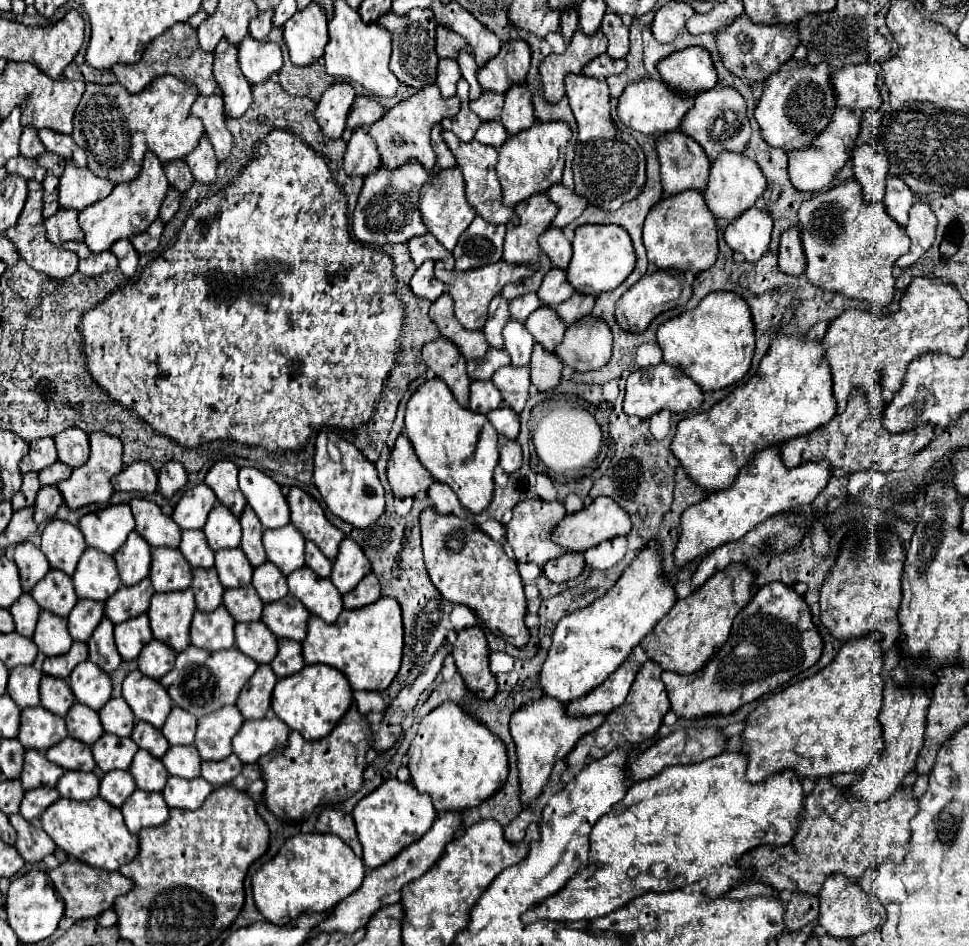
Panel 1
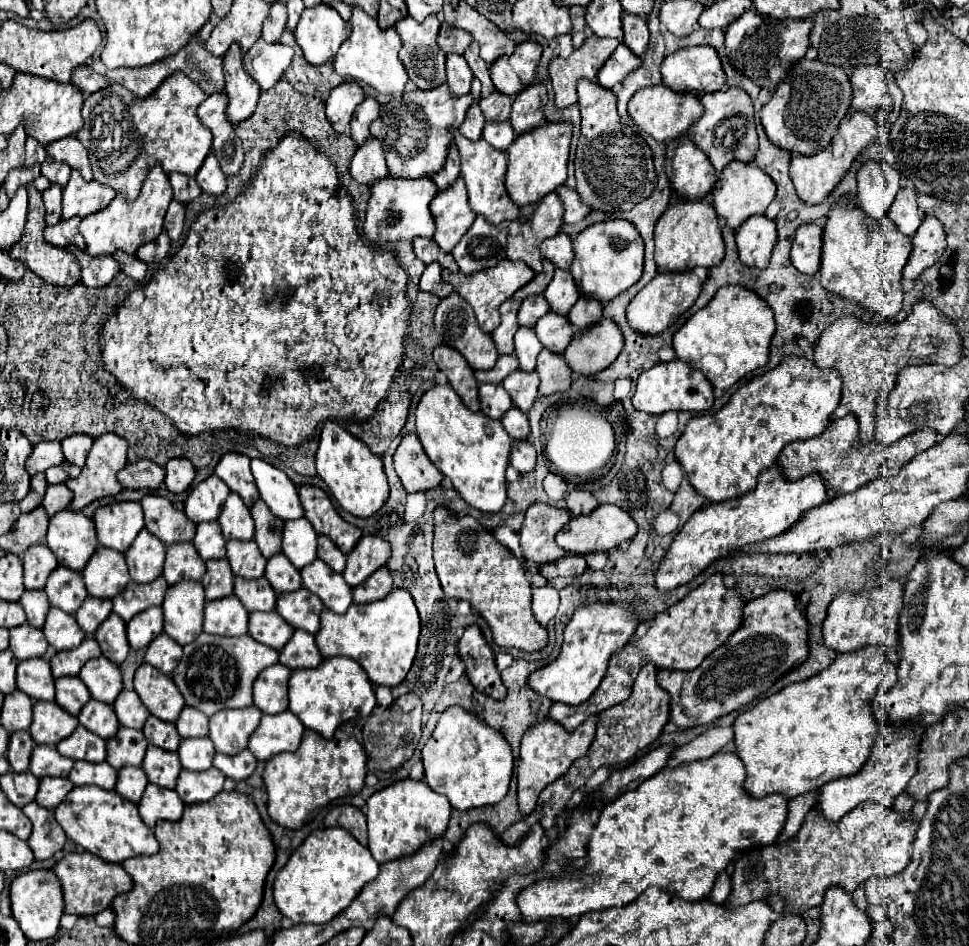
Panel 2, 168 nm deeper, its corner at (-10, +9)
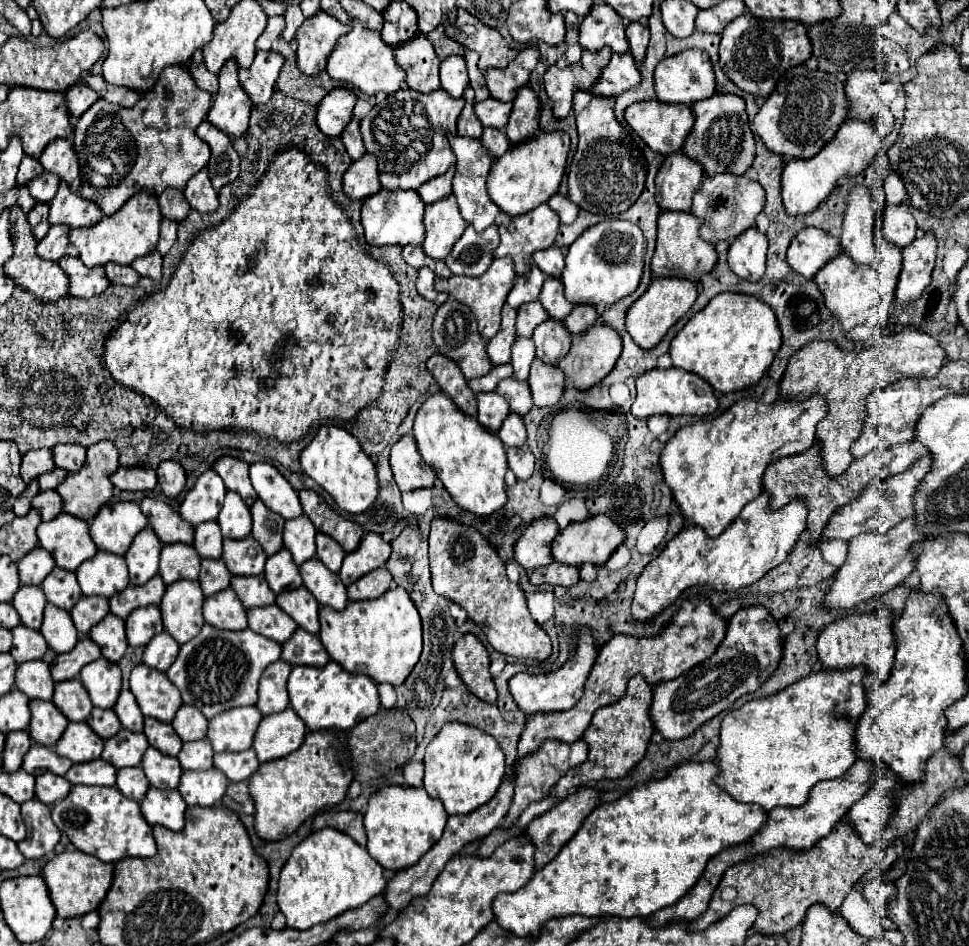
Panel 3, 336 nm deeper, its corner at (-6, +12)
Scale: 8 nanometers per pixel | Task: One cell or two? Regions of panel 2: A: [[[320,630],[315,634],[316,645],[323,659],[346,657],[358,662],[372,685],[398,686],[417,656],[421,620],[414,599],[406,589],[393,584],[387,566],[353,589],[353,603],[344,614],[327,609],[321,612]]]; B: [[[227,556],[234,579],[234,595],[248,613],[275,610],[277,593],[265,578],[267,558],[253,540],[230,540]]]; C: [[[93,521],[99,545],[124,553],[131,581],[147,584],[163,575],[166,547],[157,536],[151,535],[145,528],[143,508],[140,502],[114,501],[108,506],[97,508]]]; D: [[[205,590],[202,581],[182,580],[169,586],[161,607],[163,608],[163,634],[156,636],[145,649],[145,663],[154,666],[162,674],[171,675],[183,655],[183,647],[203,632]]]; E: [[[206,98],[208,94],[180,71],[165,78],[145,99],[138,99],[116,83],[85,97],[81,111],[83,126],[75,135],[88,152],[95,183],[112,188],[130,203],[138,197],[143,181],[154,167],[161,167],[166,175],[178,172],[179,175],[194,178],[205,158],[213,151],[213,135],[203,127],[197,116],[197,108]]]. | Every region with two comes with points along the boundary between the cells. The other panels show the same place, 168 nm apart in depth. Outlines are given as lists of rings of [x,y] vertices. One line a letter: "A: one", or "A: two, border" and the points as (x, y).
A: two, border (394, 586), (381, 599), (367, 603), (353, 603)
B: two, border (235, 577), (250, 578), (264, 577)
C: two, border (144, 528), (135, 536), (125, 553)
D: two, border (163, 633), (165, 632), (182, 647)
E: one

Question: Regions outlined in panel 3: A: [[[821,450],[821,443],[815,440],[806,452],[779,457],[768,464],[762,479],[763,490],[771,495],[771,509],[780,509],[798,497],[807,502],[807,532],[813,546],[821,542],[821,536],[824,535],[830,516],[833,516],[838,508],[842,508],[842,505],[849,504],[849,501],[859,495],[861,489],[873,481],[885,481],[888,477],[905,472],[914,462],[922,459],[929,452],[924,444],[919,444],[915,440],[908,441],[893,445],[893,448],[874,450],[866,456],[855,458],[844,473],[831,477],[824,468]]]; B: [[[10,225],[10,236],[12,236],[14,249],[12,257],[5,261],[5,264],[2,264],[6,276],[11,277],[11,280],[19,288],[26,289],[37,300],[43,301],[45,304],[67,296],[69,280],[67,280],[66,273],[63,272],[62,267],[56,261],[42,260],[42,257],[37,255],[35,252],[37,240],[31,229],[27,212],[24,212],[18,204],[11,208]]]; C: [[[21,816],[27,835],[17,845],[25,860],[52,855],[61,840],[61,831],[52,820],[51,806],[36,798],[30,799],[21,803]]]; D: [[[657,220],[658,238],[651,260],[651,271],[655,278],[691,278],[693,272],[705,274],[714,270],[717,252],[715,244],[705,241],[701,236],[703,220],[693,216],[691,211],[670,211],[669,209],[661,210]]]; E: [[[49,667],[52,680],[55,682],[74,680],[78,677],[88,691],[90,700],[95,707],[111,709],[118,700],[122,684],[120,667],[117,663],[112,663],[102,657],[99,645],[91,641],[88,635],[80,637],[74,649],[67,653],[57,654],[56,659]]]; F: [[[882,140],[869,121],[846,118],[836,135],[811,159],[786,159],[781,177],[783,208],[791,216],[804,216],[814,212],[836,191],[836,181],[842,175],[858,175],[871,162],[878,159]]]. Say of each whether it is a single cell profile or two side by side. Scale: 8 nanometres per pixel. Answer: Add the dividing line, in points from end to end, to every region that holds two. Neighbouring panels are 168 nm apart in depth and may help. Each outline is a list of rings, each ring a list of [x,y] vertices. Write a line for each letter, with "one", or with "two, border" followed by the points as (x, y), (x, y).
A: one
B: one
C: one
D: one
E: two, border (100, 655), (96, 660), (88, 663), (78, 676)
F: one

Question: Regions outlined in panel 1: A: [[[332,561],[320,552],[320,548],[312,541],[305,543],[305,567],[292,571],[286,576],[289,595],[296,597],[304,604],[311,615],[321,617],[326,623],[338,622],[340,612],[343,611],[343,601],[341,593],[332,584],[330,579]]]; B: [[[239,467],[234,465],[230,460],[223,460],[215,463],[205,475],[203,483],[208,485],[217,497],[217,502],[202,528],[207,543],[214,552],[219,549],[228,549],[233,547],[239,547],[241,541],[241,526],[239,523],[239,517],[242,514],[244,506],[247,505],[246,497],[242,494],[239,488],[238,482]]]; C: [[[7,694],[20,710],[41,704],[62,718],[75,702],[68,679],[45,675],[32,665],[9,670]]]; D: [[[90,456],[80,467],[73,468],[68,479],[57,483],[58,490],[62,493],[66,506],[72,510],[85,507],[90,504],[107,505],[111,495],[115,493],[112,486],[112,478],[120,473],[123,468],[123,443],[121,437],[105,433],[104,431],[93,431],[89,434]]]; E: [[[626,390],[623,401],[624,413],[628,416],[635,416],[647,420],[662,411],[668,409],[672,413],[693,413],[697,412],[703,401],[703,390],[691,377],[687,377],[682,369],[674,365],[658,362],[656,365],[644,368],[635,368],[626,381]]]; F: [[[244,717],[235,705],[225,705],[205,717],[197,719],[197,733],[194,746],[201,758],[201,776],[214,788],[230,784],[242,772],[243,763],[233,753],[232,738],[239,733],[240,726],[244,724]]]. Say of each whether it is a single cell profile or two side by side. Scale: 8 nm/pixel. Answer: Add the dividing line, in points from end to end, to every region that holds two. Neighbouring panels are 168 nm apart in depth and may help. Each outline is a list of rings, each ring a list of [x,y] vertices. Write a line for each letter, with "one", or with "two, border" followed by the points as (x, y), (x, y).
A: two, border (305, 566), (307, 565), (317, 575), (329, 578)
B: two, border (217, 502), (219, 501), (223, 504), (238, 518)
C: two, border (42, 673), (38, 683), (39, 701), (41, 703)
D: one
E: one
F: two, border (232, 753), (219, 760), (201, 760)

